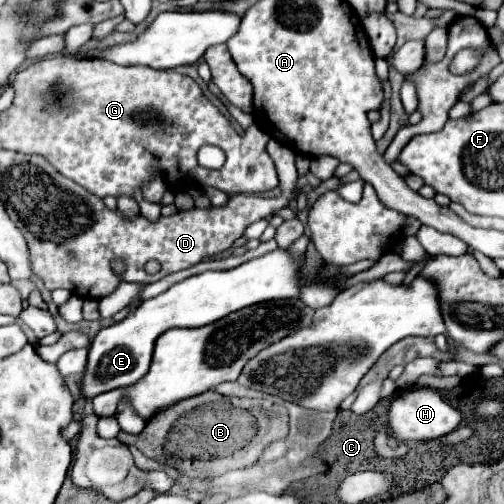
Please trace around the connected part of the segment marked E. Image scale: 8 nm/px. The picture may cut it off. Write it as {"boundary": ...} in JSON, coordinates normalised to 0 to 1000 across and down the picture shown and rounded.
{"boundary":[[[562,496],[534,500],[518,512],[486,520],[462,536],[446,540],[407,540],[383,552],[371,552],[331,579],[284,595],[256,627],[232,643],[204,651],[177,687],[177,714],[161,758],[165,790],[181,794],[200,778],[216,778],[240,766],[268,762],[300,722],[304,683],[315,663],[335,651],[391,651],[419,643],[466,615],[478,615],[498,603],[550,595],[550,591],[589,591],[601,560],[593,556],[593,520]]]}

